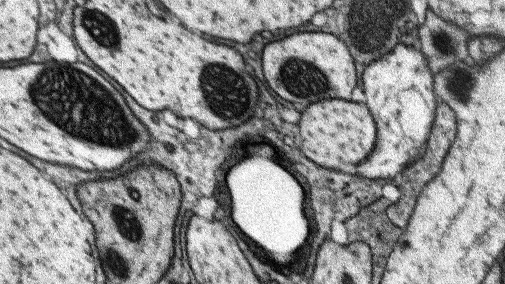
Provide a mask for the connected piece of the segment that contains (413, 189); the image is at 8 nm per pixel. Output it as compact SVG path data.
M440 103L436 105L436 113L434 113L434 120L432 120L432 128L428 132L428 138L426 138L426 148L420 158L414 160L410 166L406 166L405 171L402 171L399 176L397 176L395 182L398 191L400 191L400 196L396 203L390 204L389 209L387 209L387 215L389 220L400 229L404 229L406 222L408 222L408 216L414 208L414 204L417 203L418 192L422 191L422 186L436 176L438 170L440 170L440 165L442 165L442 160L446 157L446 152L452 147L454 141L454 136L457 135L457 126L454 121L454 114L450 109L448 109L446 103Z

